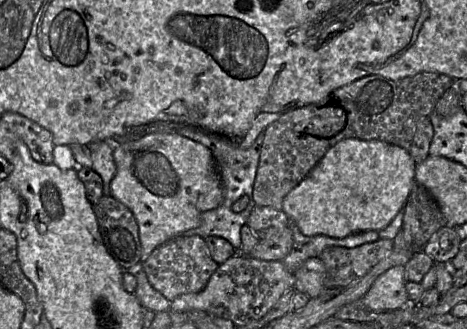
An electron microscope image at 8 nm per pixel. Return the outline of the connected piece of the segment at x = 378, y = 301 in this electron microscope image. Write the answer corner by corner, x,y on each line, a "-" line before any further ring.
395,266
381,274
362,297
366,308
375,312
398,310
410,301
406,291
405,267

